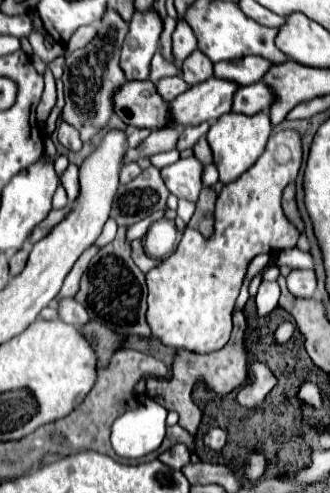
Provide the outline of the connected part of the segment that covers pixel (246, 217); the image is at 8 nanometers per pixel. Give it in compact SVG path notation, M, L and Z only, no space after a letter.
M295 129L269 137L263 155L217 197L213 235L205 239L195 229L185 229L177 251L147 273L147 321L153 337L163 345L209 353L229 341L233 305L251 259L259 253L291 249L301 235L281 207L283 189L297 179L301 159L301 135Z

